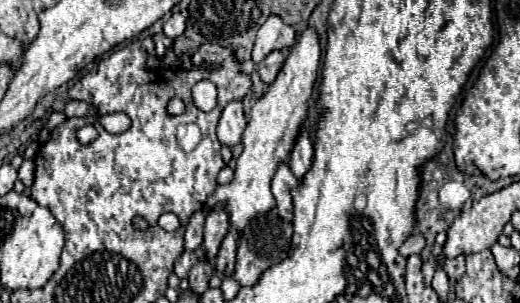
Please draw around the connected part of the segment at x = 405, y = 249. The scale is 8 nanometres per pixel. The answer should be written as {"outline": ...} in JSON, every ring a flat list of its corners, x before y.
{"outline":[[412,232,412,234,406,238,406,242,400,246,398,252,400,252,404,258,408,258,408,256,412,256,412,254,420,254,422,248,424,248,424,236,422,236,420,232]]}

